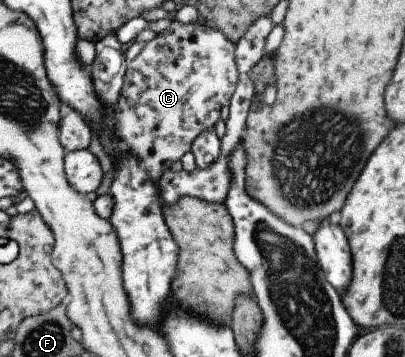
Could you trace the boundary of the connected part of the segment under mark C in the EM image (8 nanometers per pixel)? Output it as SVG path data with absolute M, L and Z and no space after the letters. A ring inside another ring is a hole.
M171 17L171 25L169 28L163 30L163 32L157 33L155 38L147 41L141 52L139 52L133 60L127 62L122 91L113 108L113 116L116 121L116 134L118 135L117 138L123 142L123 147L130 151L127 153L134 154L135 157L141 158L143 168L148 172L150 179L154 183L157 183L163 174L171 168L173 162L180 160L185 152L191 151L193 141L203 131L213 131L215 129L215 124L220 120L221 108L230 103L230 98L233 96L238 83L238 68L235 51L236 44L233 44L233 42L231 42L219 29L199 24L198 20L189 24L181 24L177 19Z

